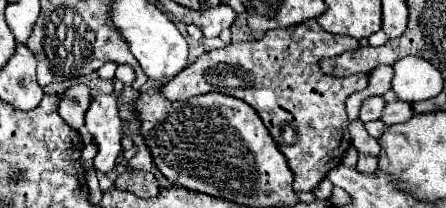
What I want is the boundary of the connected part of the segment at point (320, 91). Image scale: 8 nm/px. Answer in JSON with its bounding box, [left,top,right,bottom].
[163,18,369,192]

